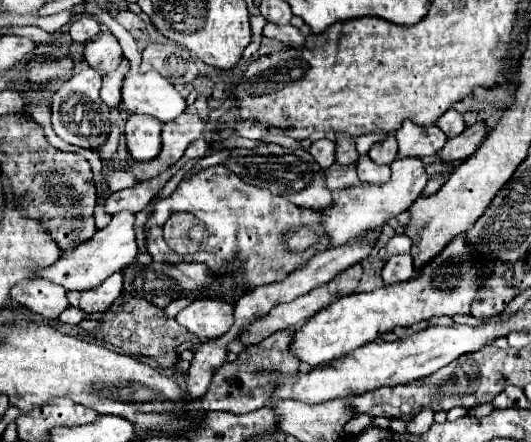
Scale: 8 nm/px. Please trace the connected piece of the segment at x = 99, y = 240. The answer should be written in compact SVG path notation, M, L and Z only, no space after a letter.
M121 211L115 213L111 223L105 229L99 229L91 241L79 245L71 253L63 253L61 259L51 269L41 269L39 277L65 287L67 291L83 291L101 285L111 273L133 263L137 257L137 239L135 239L135 213Z

